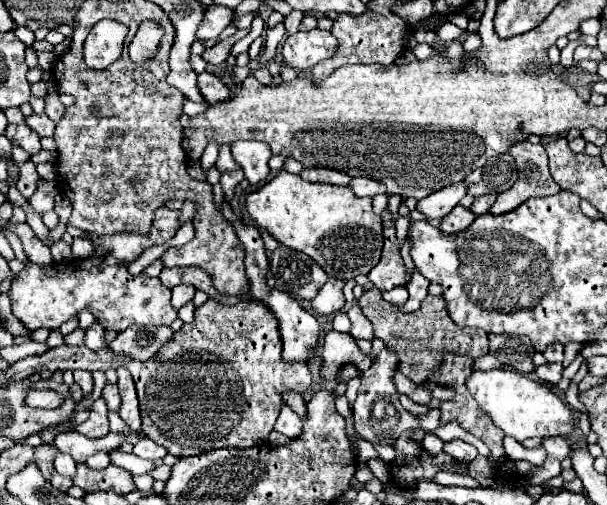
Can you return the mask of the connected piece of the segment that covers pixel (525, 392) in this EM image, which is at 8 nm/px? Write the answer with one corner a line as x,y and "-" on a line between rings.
474,370
466,380
466,386
478,406
492,418
492,422
514,440
522,442
526,438
544,438
544,436
568,436
574,426
574,412
544,384
534,382
526,374
516,370

